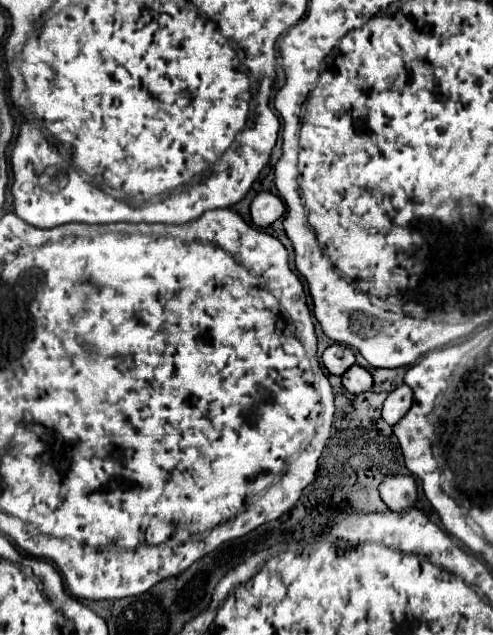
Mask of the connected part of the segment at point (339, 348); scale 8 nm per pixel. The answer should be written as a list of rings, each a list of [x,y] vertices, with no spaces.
[[[330,345],[324,355],[322,355],[322,361],[324,361],[324,367],[332,373],[332,375],[344,375],[344,371],[348,367],[352,367],[356,363],[354,359],[354,351],[344,347],[344,345]]]

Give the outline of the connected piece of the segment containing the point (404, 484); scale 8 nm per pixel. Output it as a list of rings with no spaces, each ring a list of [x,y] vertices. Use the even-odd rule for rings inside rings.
[[[394,475],[386,477],[380,485],[380,497],[388,505],[390,511],[402,513],[408,507],[414,507],[418,501],[416,481],[410,475]]]

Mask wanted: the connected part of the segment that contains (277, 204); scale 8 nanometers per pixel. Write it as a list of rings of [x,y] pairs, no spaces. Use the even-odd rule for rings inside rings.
[[[260,193],[254,197],[252,205],[250,205],[250,213],[252,213],[252,223],[256,227],[268,227],[272,225],[276,219],[280,219],[284,215],[284,203],[272,195],[272,193]]]

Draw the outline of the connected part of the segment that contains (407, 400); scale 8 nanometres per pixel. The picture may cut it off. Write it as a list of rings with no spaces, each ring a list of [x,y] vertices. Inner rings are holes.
[[[400,385],[386,397],[384,409],[382,409],[382,419],[388,425],[396,425],[408,413],[410,407],[412,407],[412,389],[408,385]]]

